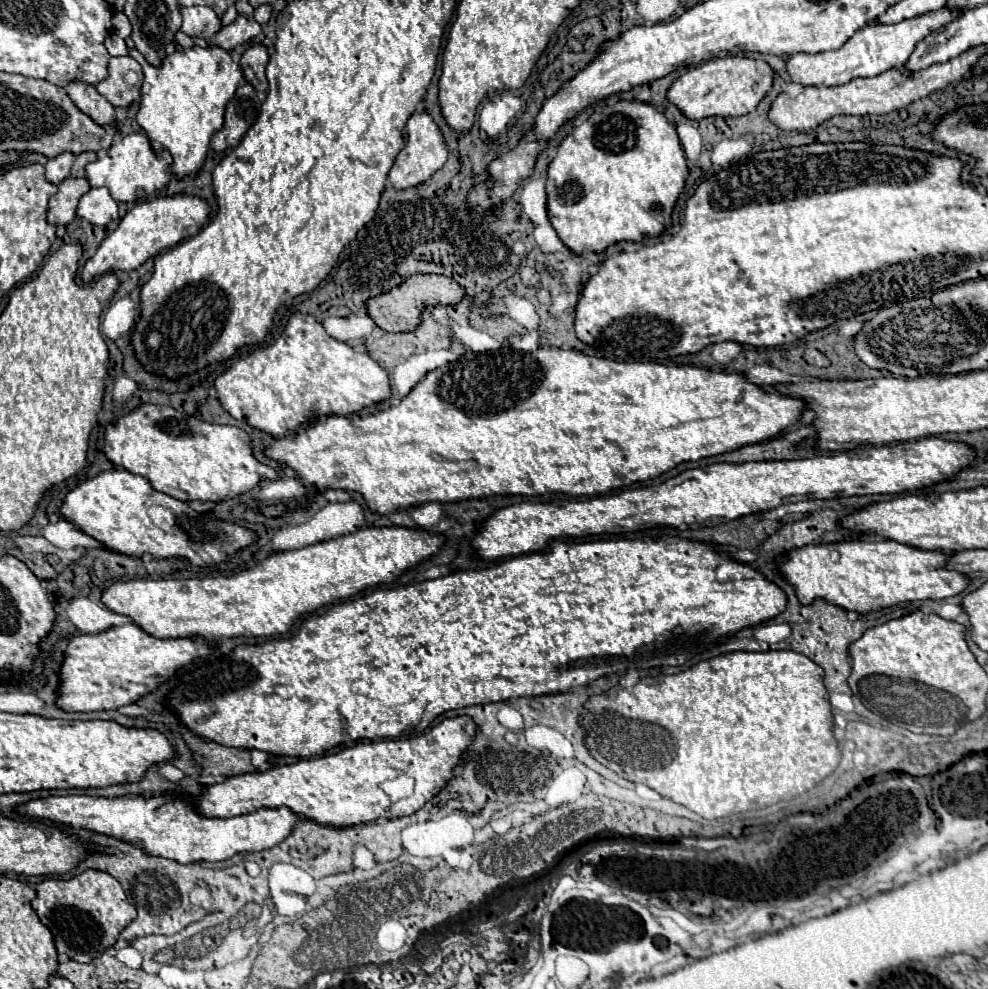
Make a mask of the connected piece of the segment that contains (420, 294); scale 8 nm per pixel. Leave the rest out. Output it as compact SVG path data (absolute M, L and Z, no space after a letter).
M416 274L416 276L408 276L408 280L404 280L404 284L398 284L396 288L392 288L392 292L384 292L384 296L376 296L376 298L368 300L366 312L376 322L376 326L380 326L382 330L408 332L408 330L414 330L418 326L420 312L426 306L456 304L456 302L460 302L462 296L464 296L464 288L448 276Z

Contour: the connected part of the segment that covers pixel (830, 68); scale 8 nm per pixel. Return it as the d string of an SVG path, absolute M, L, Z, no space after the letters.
M942 6L936 12L926 12L924 16L914 16L912 20L902 20L898 24L868 24L866 28L858 30L842 48L830 52L816 52L816 54L794 54L788 58L788 72L794 82L812 84L812 86L840 86L854 78L868 78L878 76L890 68L900 68L908 62L908 56L914 52L916 44L928 36L928 32L940 32L944 24L950 24L964 12L962 8L952 10Z

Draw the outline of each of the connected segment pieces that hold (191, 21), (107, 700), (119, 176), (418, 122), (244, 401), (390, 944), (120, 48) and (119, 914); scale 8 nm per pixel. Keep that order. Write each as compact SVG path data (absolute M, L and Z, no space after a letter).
M190 6L182 8L182 26L180 30L188 36L198 36L210 40L222 28L222 18L208 6Z
M132 622L98 634L74 636L68 640L64 662L58 670L60 684L56 706L66 712L96 712L132 704L168 680L178 666L184 666L198 656L206 656L208 650L210 646L204 638L160 640Z
M144 132L128 134L114 142L104 156L86 166L86 178L90 186L106 186L116 202L132 202L132 192L139 192L137 199L142 201L143 196L154 196L172 180L172 156L168 150L162 150L158 156Z
M422 110L418 114L412 114L410 120L408 120L408 124L406 124L406 128L404 128L404 132L406 132L408 144L398 154L398 158L396 158L396 162L394 162L392 170L390 170L390 182L398 190L400 188L402 190L404 188L412 188L412 186L418 186L424 180L428 180L434 172L438 172L446 164L448 152L450 152L450 148L448 148L448 144L444 140L442 130L438 128L438 124L434 122L434 118L426 110Z
M300 312L288 318L282 338L278 338L272 345L240 357L228 372L220 374L214 380L214 388L218 392L222 408L230 416L244 420L252 428L258 428L272 436L284 436L288 430L294 430L296 426L308 422L308 416L350 416L366 406L390 398L390 378L368 354L356 352L348 344L330 338L322 324L314 320L314 316L302 316Z
M388 920L380 926L380 930L376 934L376 940L378 940L380 948L384 948L384 950L398 950L398 948L404 946L406 928L396 920Z
M114 32L108 36L108 40L106 40L104 44L106 44L110 56L126 56L126 54L128 54L128 46L126 46L126 42L124 42L118 34L114 34Z
M84 870L68 880L48 878L36 886L36 892L38 896L32 900L32 908L42 924L52 930L58 952L76 962L92 962L136 918L136 908L128 902L120 882L102 870Z

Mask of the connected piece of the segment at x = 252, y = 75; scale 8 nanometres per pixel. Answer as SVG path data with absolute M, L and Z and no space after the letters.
M252 44L242 60L240 60L240 66L242 66L242 72L246 76L246 80L258 90L258 92L266 92L268 90L268 80L266 80L266 66L268 66L268 50L266 46L262 44Z

